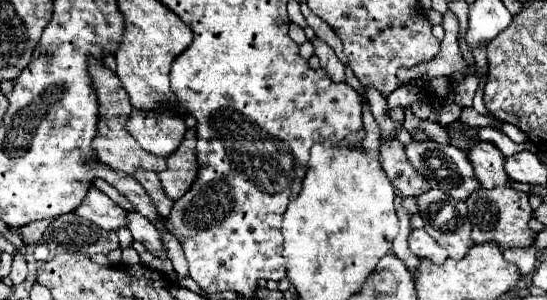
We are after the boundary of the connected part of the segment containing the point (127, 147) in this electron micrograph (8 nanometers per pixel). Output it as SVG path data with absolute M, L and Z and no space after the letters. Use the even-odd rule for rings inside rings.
M96 60L90 62L90 78L94 80L94 88L98 92L98 104L100 104L100 120L98 120L98 134L94 138L94 148L98 158L106 164L112 166L118 172L126 172L128 176L134 176L136 170L152 170L152 172L162 172L166 170L166 160L154 158L154 154L148 154L134 142L134 138L126 130L126 120L130 118L132 104L128 100L126 90L122 88L120 80L116 78L114 72L110 72L106 66L100 66Z

